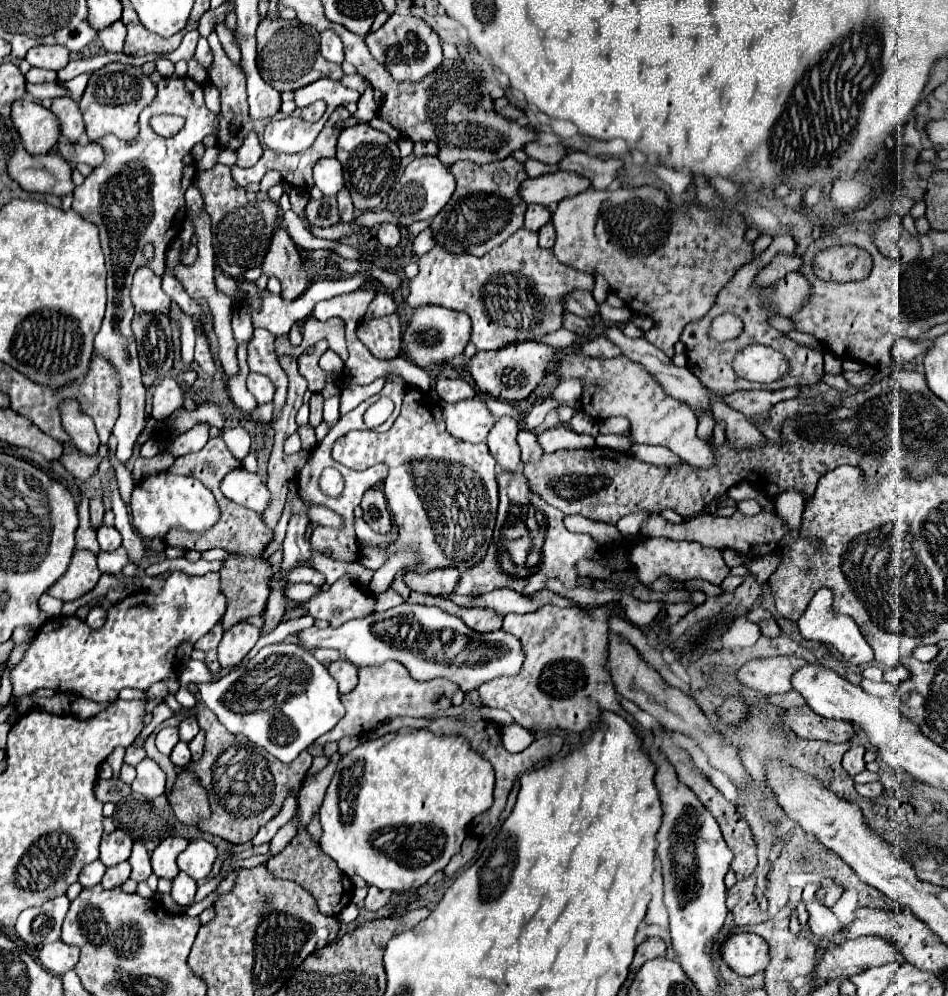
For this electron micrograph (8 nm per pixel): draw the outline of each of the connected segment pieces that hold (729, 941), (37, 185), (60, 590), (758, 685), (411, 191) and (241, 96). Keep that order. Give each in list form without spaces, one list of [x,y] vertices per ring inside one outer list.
[[[731,934],[719,940],[723,962],[741,976],[753,976],[763,972],[769,962],[769,948],[757,934]]]
[[[9,130],[15,150],[9,158],[9,176],[19,182],[27,192],[49,192],[55,196],[65,196],[73,192],[71,164],[57,154],[31,156],[19,142],[17,134]]]
[[[75,550],[69,570],[47,592],[53,598],[59,598],[63,602],[75,600],[87,594],[89,590],[93,590],[99,578],[101,578],[101,572],[97,568],[95,554],[89,550]]]
[[[775,656],[775,658],[757,658],[747,662],[737,680],[753,690],[759,690],[767,696],[785,694],[793,690],[791,676],[799,670],[799,660],[793,656]]]
[[[419,156],[413,162],[409,162],[399,182],[393,186],[391,196],[387,200],[389,202],[387,210],[391,210],[405,226],[411,226],[417,220],[435,218],[435,214],[441,212],[441,208],[449,202],[453,192],[455,192],[455,178],[449,166],[445,166],[435,156]]]
[[[215,30],[209,34],[209,46],[215,54],[215,60],[213,64],[207,68],[207,74],[209,74],[209,80],[221,90],[221,130],[219,130],[219,144],[223,148],[231,148],[231,150],[237,150],[243,142],[243,138],[249,134],[249,132],[263,132],[265,130],[265,124],[267,120],[253,120],[249,118],[249,108],[247,108],[247,92],[245,92],[245,74],[243,74],[243,68],[237,66],[235,62],[231,62],[227,58],[227,54],[223,52],[221,48],[221,42],[215,34]]]

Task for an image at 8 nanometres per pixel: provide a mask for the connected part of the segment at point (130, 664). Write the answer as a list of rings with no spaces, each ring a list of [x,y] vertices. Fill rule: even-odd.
[[[171,572],[159,594],[141,590],[129,594],[125,600],[109,608],[107,622],[99,630],[89,630],[89,626],[77,616],[55,616],[49,618],[37,632],[31,648],[19,666],[11,670],[13,694],[23,696],[39,688],[53,688],[57,692],[75,692],[93,702],[113,702],[123,688],[147,690],[155,682],[165,682],[169,694],[179,690],[179,660],[177,648],[183,642],[195,644],[205,636],[223,616],[225,596],[219,590],[219,572],[209,572],[205,576],[189,576],[183,572]]]

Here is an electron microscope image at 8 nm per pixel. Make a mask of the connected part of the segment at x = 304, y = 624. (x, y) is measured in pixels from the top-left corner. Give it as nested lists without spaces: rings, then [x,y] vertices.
[[[302,617],[281,622],[273,632],[271,632],[266,636],[261,636],[257,641],[257,644],[252,648],[251,652],[247,654],[247,656],[243,659],[243,662],[241,662],[239,666],[243,666],[243,664],[247,664],[247,662],[251,658],[255,657],[256,654],[259,652],[259,650],[264,646],[281,643],[285,640],[285,638],[289,634],[293,634],[303,629],[312,627],[315,623],[314,618],[313,619],[301,619],[301,618]]]

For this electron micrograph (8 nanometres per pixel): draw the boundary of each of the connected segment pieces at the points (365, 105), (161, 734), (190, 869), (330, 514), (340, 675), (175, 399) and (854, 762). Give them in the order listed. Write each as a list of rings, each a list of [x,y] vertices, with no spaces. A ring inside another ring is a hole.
[[[371,84],[367,85],[365,91],[359,102],[361,103],[361,110],[357,110],[352,117],[355,117],[359,122],[369,122],[371,119],[376,117],[379,106],[376,104],[376,101],[373,96],[373,87]]]
[[[161,728],[155,736],[155,746],[161,754],[171,754],[173,746],[179,742],[179,730],[177,728]]]
[[[195,840],[179,854],[177,866],[179,870],[187,872],[193,880],[201,880],[209,876],[215,860],[217,860],[217,848],[207,840]]]
[[[309,506],[309,520],[311,522],[315,522],[315,524],[323,524],[323,526],[337,526],[337,528],[341,528],[343,524],[341,524],[341,516],[337,516],[333,510],[329,510],[329,508],[323,508],[323,506]]]
[[[337,660],[333,666],[329,666],[329,674],[339,682],[341,694],[349,694],[357,686],[357,682],[359,682],[357,672],[359,672],[357,666],[353,666],[347,660]]]
[[[163,378],[161,382],[157,382],[153,396],[153,418],[165,420],[181,406],[183,406],[183,390],[177,386],[177,382],[171,378]]]
[[[851,746],[845,752],[845,756],[843,756],[843,768],[849,772],[849,776],[855,776],[855,774],[859,774],[859,772],[865,770],[863,754],[865,754],[863,746]]]

